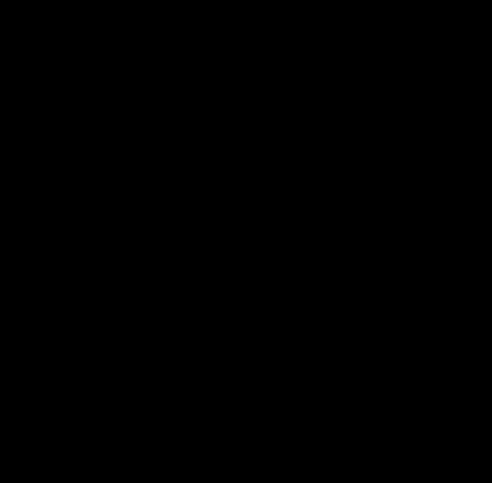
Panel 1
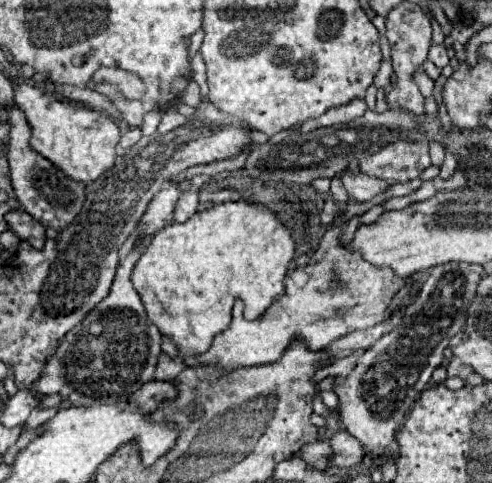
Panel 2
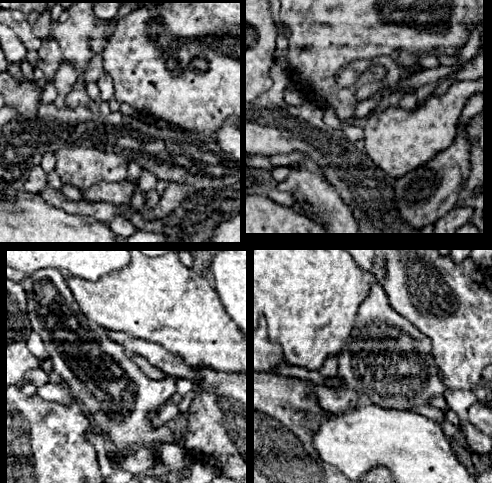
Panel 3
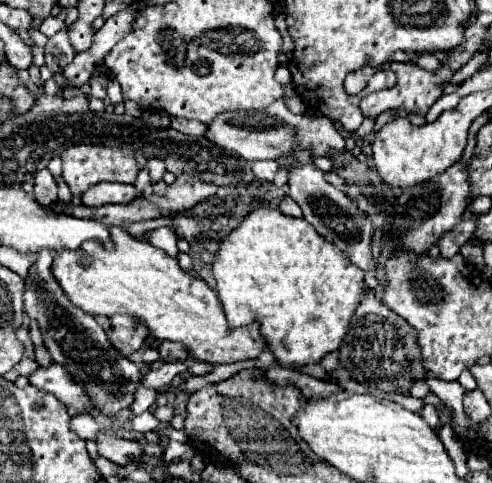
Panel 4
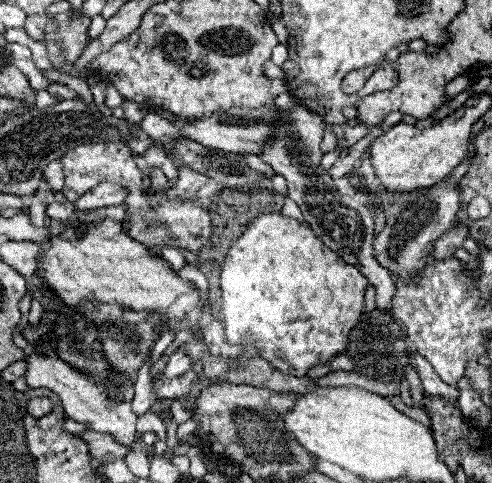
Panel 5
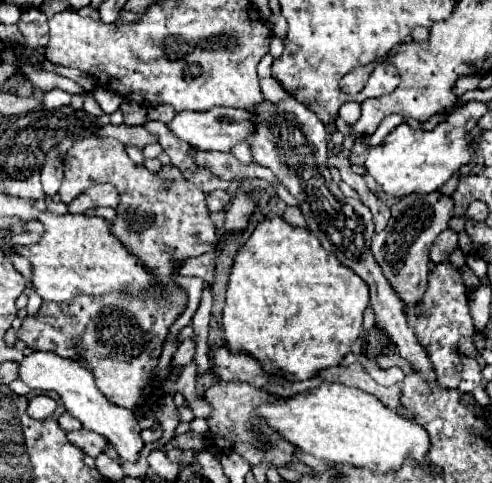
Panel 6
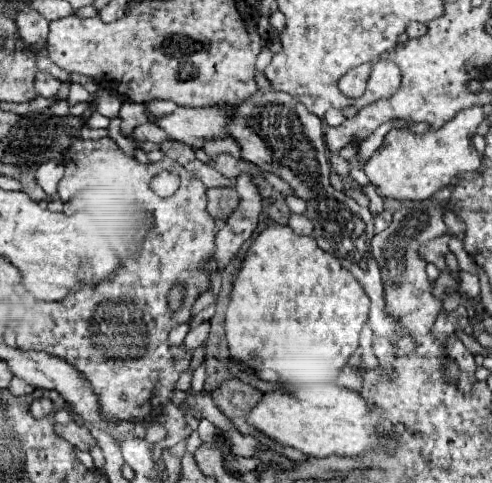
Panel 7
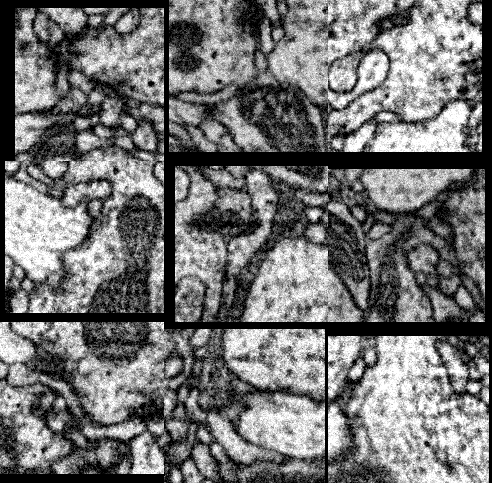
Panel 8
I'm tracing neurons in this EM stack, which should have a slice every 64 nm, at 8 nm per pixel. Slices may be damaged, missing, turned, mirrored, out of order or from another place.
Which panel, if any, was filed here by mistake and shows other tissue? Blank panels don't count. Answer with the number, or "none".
none

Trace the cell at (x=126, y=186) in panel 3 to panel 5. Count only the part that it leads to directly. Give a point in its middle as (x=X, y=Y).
(x=106, y=194)

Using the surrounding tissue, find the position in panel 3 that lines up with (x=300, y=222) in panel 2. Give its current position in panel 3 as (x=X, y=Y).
(x=185, y=224)

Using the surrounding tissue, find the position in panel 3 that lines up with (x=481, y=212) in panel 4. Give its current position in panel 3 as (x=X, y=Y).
(x=472, y=203)

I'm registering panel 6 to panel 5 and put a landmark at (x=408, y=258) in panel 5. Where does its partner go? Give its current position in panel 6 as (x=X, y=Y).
(x=408, y=258)

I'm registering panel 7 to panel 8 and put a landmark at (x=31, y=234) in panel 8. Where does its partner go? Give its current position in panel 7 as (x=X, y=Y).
(x=26, y=244)

